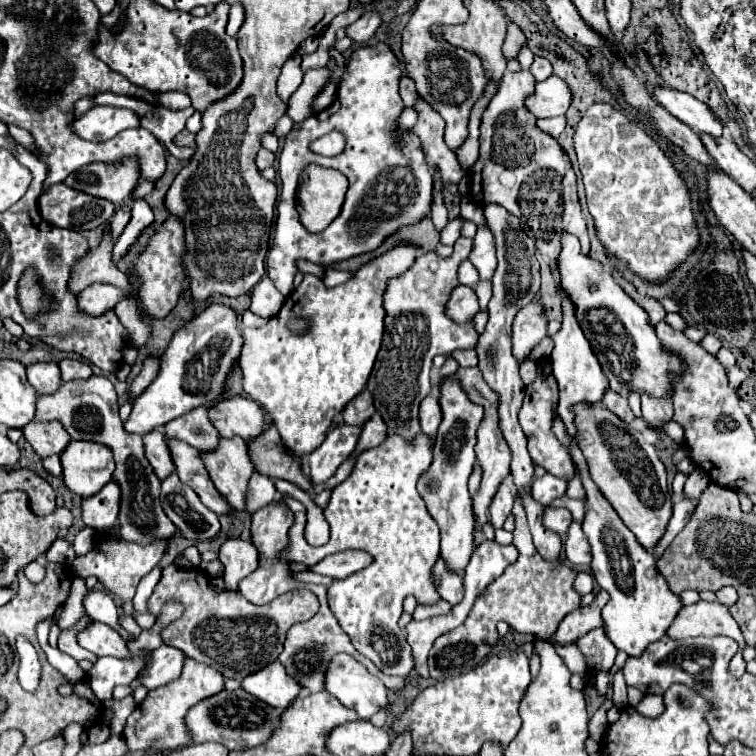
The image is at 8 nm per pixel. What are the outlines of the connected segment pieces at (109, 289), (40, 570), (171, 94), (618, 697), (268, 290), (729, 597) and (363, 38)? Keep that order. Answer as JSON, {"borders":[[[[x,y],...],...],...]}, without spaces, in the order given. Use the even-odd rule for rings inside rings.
{"borders":[[[[91,284],[77,296],[77,308],[89,316],[101,316],[125,298],[127,292],[113,284]]],[[[33,561],[24,568],[24,572],[31,582],[39,583],[45,576],[45,567],[40,561]]],[[[168,91],[158,94],[159,104],[169,110],[183,110],[191,106],[191,100],[187,94],[181,91]]],[[[617,672],[613,676],[613,702],[619,708],[627,706],[627,684],[625,684],[625,678],[621,672]]],[[[264,276],[255,286],[251,296],[251,312],[261,318],[273,318],[285,302],[285,296],[273,286],[268,276]]],[[[731,586],[721,588],[721,590],[717,592],[717,602],[725,604],[725,606],[733,606],[733,604],[737,602],[737,592],[735,592],[735,588],[731,588]]],[[[365,12],[359,20],[355,20],[355,22],[347,28],[347,36],[353,38],[353,42],[361,44],[361,42],[367,42],[367,40],[377,32],[379,26],[381,26],[381,16],[379,16],[379,12]]]]}

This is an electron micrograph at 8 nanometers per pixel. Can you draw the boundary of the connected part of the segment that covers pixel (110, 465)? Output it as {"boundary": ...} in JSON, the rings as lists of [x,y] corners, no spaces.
{"boundary":[[[71,440],[61,454],[65,486],[81,496],[95,496],[113,476],[115,462],[107,446],[95,442]]]}

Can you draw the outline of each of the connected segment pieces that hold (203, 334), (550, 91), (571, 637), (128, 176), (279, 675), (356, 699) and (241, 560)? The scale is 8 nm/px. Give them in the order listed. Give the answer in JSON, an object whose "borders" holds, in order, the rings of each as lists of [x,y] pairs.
{"borders":[[[[211,304],[195,314],[187,324],[175,330],[159,364],[159,374],[133,402],[133,412],[125,422],[125,430],[133,434],[147,434],[161,428],[169,420],[183,416],[199,406],[211,406],[225,394],[225,380],[239,362],[243,350],[243,336],[237,328],[237,312],[225,304]]],[[[551,76],[535,86],[535,94],[527,98],[527,108],[535,118],[553,118],[567,112],[571,90],[559,76]]],[[[599,590],[593,604],[579,608],[571,614],[565,616],[565,620],[559,624],[559,630],[555,632],[555,638],[559,644],[569,644],[575,642],[577,638],[585,636],[589,630],[603,626],[601,610],[609,602],[609,594],[605,590]]],[[[127,158],[117,164],[91,162],[87,166],[81,166],[67,176],[65,184],[93,196],[107,198],[119,206],[133,194],[139,180],[141,174],[137,158]]],[[[279,660],[245,678],[243,690],[281,710],[285,710],[301,692],[299,682],[295,682],[295,678],[285,672]]],[[[335,654],[335,658],[331,658],[325,674],[325,690],[365,720],[379,708],[387,708],[383,682],[349,654]]],[[[227,540],[219,550],[223,564],[223,580],[227,590],[237,590],[239,580],[249,576],[257,568],[257,548],[245,540]]]]}

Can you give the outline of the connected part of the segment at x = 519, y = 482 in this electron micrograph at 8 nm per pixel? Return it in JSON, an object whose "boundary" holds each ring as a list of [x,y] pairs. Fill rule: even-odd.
{"boundary":[[[487,204],[483,208],[483,212],[487,218],[489,230],[495,236],[499,264],[497,264],[497,270],[493,274],[493,298],[489,302],[489,322],[485,326],[485,332],[479,336],[475,352],[479,358],[479,370],[483,374],[483,380],[489,384],[491,390],[495,390],[499,394],[499,428],[501,428],[501,434],[507,440],[511,456],[513,456],[511,458],[511,476],[513,476],[513,482],[519,490],[519,498],[521,498],[521,504],[523,504],[525,514],[527,514],[527,522],[529,522],[529,530],[533,534],[535,548],[539,550],[539,554],[543,558],[557,560],[561,556],[559,534],[555,534],[543,526],[545,506],[535,502],[529,494],[531,482],[533,482],[533,462],[527,454],[527,438],[525,438],[525,434],[517,422],[517,412],[519,412],[519,406],[521,406],[525,392],[523,392],[523,382],[519,378],[519,360],[511,352],[513,318],[525,304],[529,304],[535,298],[535,294],[539,292],[539,284],[541,284],[539,262],[535,258],[535,242],[527,234],[523,234],[519,220],[513,218],[511,214],[507,214],[507,210],[503,210],[501,206]]]}

